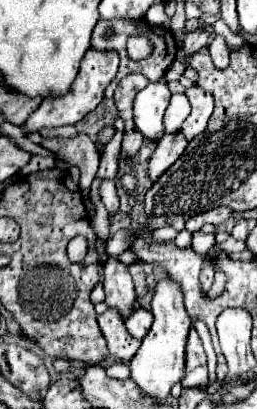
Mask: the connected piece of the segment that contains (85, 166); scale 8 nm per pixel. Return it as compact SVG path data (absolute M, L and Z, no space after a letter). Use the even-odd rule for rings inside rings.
M79 132L75 138L45 138L42 146L57 152L61 158L67 160L69 166L77 166L81 170L81 182L79 188L84 198L90 193L91 184L96 177L99 168L99 152L95 150L95 144L85 132Z

